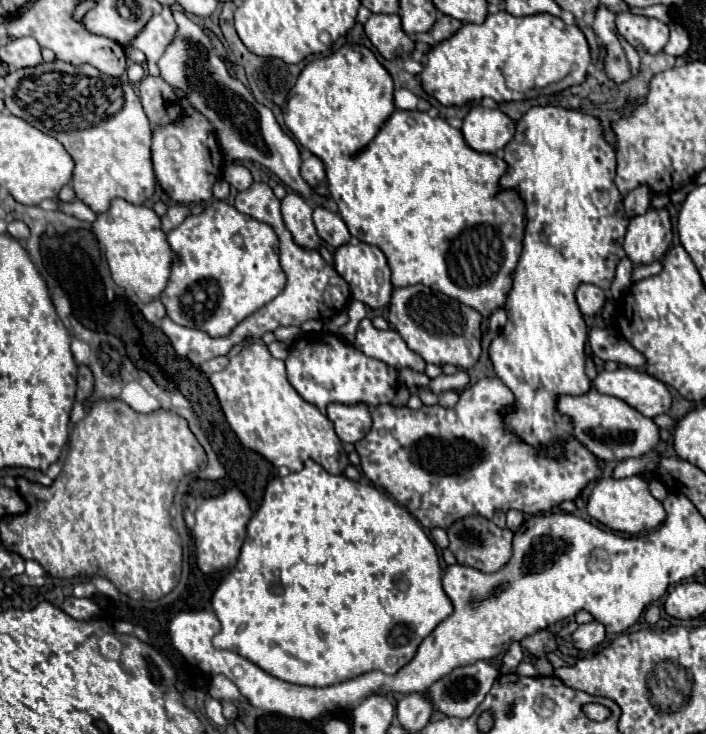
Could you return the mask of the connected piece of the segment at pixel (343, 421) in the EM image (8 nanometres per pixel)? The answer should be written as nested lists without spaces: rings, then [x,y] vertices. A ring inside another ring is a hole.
[[[329,404],[327,416],[335,426],[335,432],[341,442],[355,444],[361,440],[371,428],[371,414],[365,404],[345,406],[345,404]]]

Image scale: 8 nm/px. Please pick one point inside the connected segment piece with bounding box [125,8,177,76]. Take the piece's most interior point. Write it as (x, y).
(158, 32)

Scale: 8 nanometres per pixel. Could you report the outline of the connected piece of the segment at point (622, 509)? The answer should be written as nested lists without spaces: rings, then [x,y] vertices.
[[[639,476],[613,480],[613,478],[601,478],[587,502],[587,512],[593,520],[605,524],[611,530],[627,532],[627,534],[641,534],[645,530],[657,528],[665,520],[665,508],[659,500],[655,500],[649,492],[649,486]]]

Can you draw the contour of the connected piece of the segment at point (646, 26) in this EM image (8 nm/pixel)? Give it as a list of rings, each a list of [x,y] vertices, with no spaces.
[[[631,12],[617,14],[617,30],[619,34],[639,52],[657,54],[669,42],[669,26],[655,20],[635,16]]]

